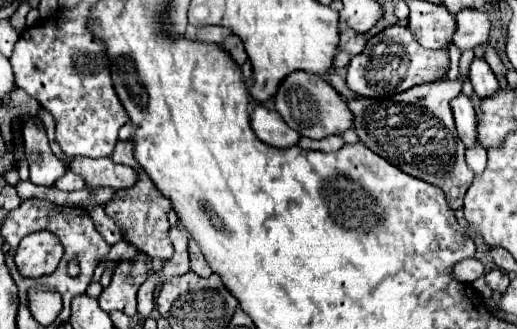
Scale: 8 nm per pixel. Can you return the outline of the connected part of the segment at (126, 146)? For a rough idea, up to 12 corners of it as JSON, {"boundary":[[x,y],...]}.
{"boundary":[[118,141],[110,159],[132,167],[138,181],[104,207],[124,239],[148,257],[174,253],[170,201],[150,183]]}

